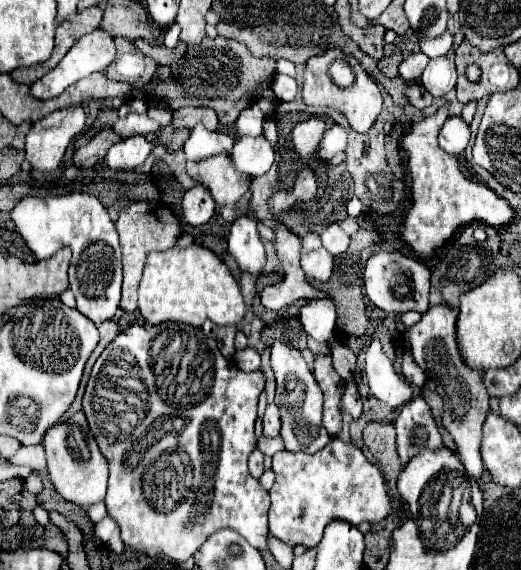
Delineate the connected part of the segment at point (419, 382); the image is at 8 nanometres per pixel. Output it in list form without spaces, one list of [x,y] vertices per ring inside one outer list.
[[[405,350],[405,354],[403,354],[401,370],[403,370],[403,376],[405,376],[407,382],[413,382],[415,386],[423,388],[423,384],[425,384],[425,372],[415,364],[415,360],[413,360],[413,356],[411,356],[409,350]]]

